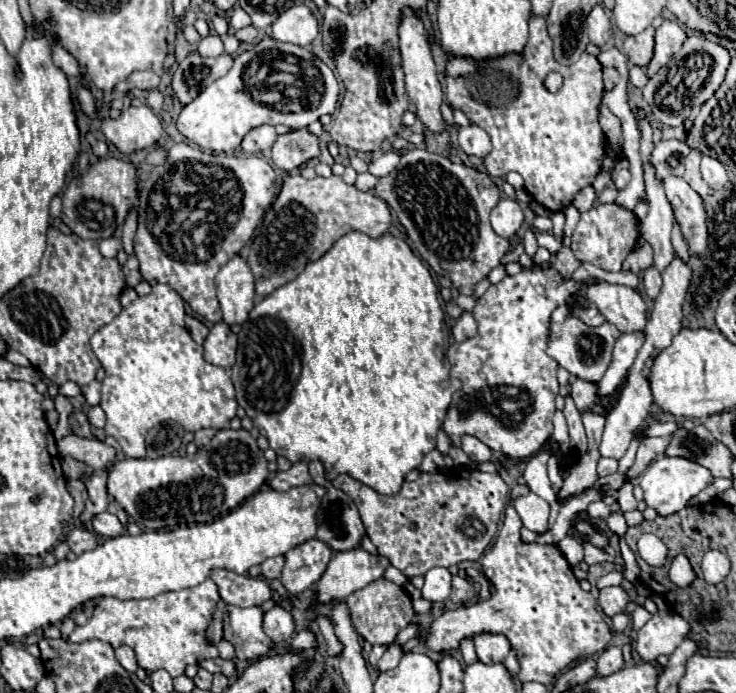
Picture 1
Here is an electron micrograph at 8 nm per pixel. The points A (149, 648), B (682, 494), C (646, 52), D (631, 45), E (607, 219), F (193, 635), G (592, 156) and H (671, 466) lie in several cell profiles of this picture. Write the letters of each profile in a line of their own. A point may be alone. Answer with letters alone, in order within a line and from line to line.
A F
B H
C D
E
G

